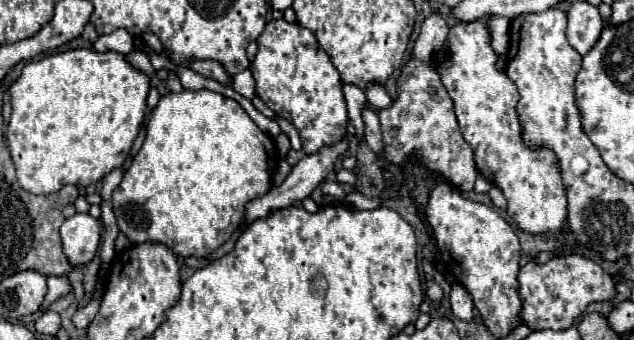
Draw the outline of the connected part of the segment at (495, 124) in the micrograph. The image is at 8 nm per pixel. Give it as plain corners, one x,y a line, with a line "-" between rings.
482,21
458,23
448,33
450,59
442,65
440,75
446,91
454,101
460,131
474,151
478,171
496,187
502,189
508,201
508,215
526,233
564,235
568,221
566,189
560,175
560,165
552,149
530,147
522,139
522,125
516,113
518,89
496,69
498,55
488,43
488,31

